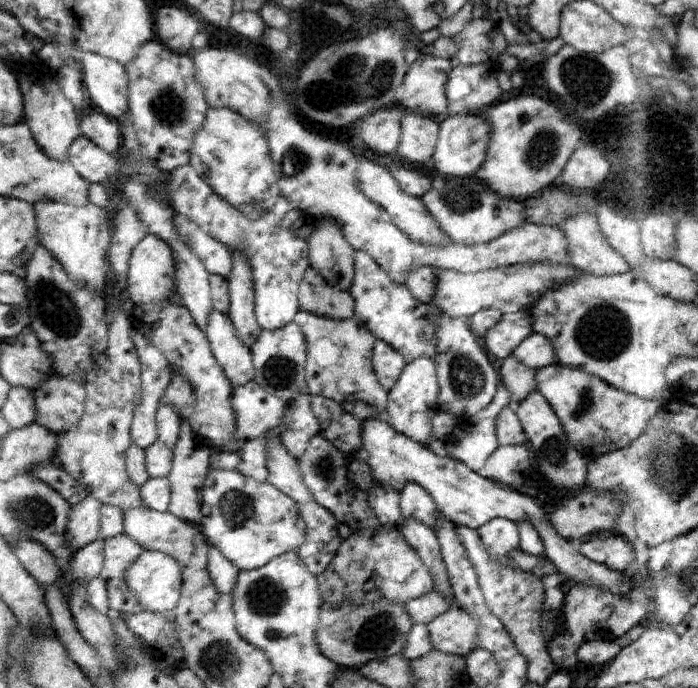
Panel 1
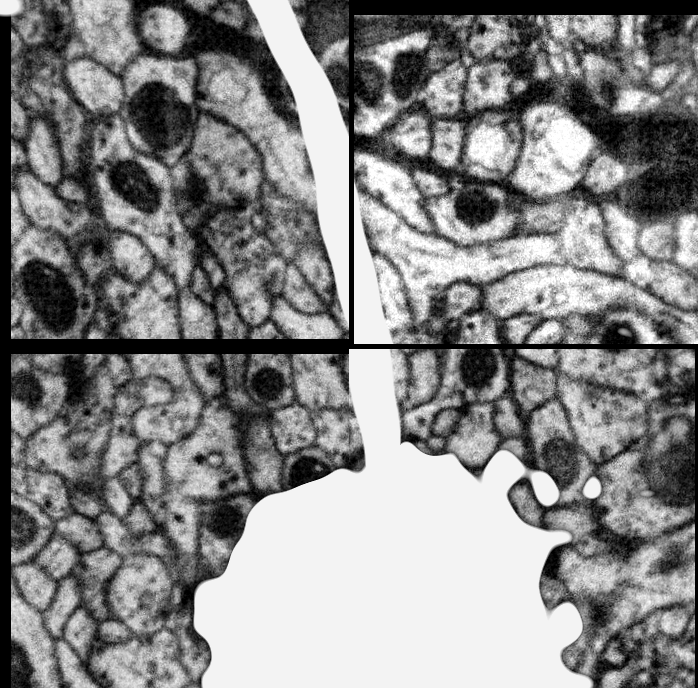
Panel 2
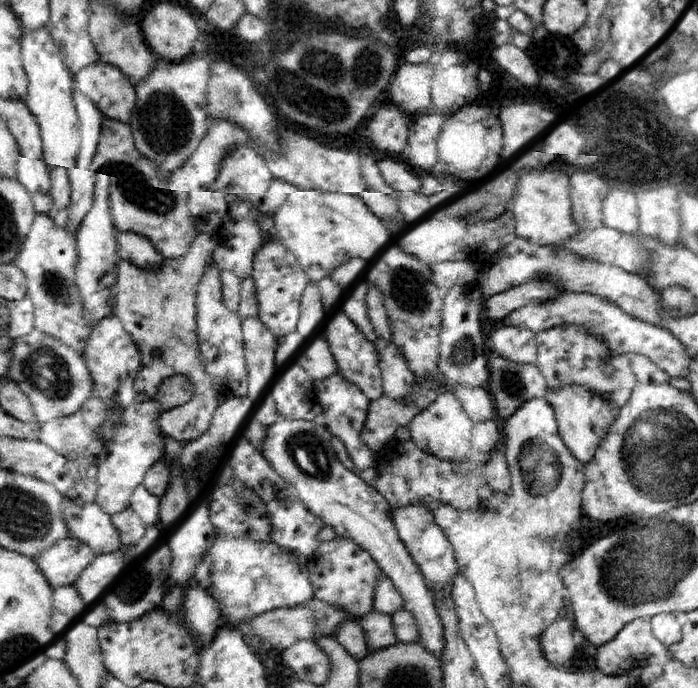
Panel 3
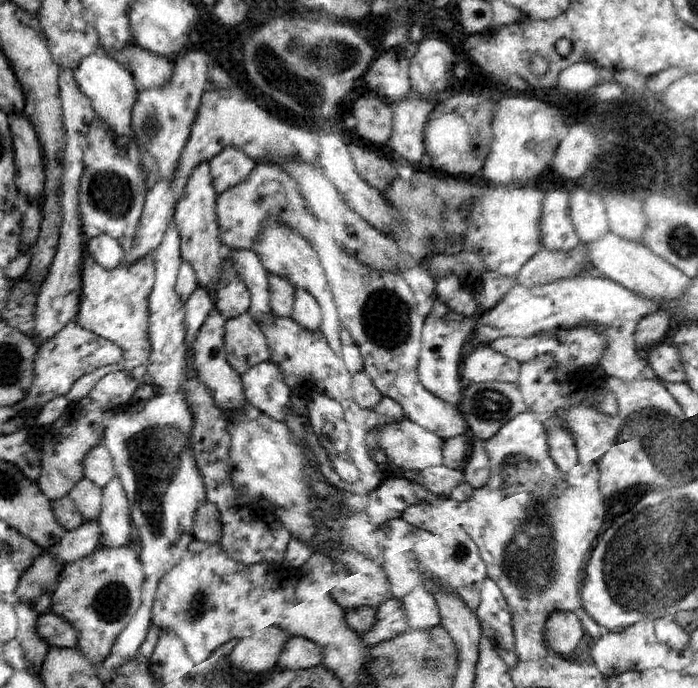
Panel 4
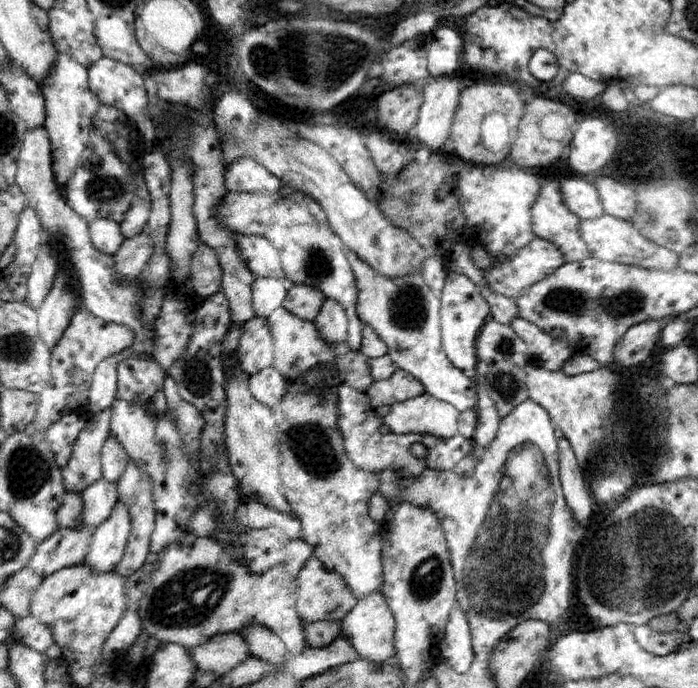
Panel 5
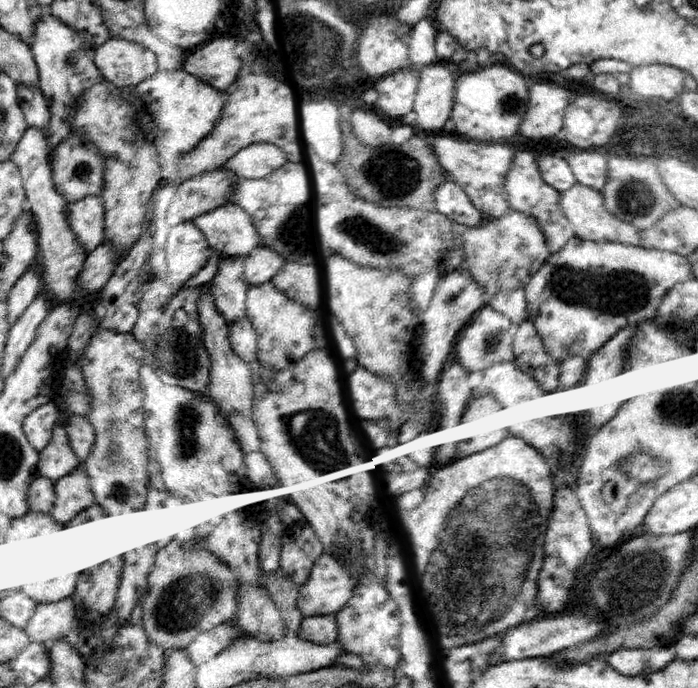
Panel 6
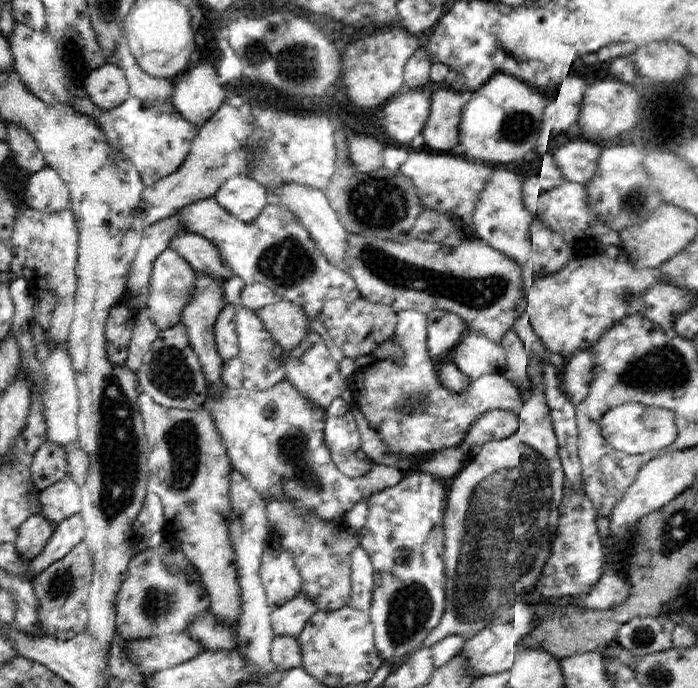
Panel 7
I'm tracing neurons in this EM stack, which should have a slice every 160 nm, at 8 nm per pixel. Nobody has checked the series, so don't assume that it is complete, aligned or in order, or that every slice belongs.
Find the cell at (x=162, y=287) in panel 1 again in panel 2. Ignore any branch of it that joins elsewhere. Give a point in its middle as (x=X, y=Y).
(x=130, y=258)

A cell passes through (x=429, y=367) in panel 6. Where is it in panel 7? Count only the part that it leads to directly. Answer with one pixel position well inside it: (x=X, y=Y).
(x=445, y=330)

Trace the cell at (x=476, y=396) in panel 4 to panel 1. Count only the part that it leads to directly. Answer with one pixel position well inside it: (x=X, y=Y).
(x=520, y=380)

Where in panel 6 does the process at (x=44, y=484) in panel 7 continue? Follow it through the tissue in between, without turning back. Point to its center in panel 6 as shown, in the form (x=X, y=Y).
(x=39, y=425)

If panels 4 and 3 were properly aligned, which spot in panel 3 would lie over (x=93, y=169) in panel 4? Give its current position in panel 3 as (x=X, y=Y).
(x=95, y=162)

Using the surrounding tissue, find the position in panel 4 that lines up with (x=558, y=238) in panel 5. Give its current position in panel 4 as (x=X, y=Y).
(x=543, y=248)

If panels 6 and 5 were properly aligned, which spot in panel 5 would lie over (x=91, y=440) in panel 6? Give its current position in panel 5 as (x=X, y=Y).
(x=109, y=454)

